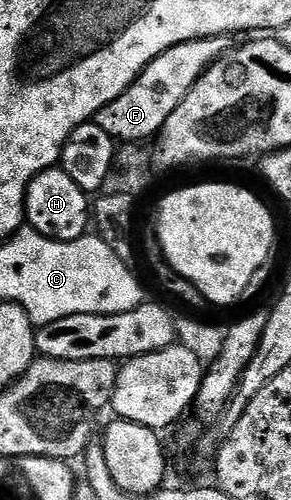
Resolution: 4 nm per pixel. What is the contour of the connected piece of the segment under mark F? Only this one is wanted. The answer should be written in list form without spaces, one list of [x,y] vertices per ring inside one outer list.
[[[208,36],[198,40],[188,40],[179,46],[171,46],[163,54],[156,56],[148,66],[137,76],[137,81],[115,102],[103,106],[95,117],[95,123],[103,126],[107,134],[115,142],[122,145],[135,144],[138,142],[152,141],[160,133],[161,128],[175,114],[175,106],[187,98],[191,86],[199,82],[201,75],[210,68],[212,64],[230,51],[231,42],[229,36]]]

